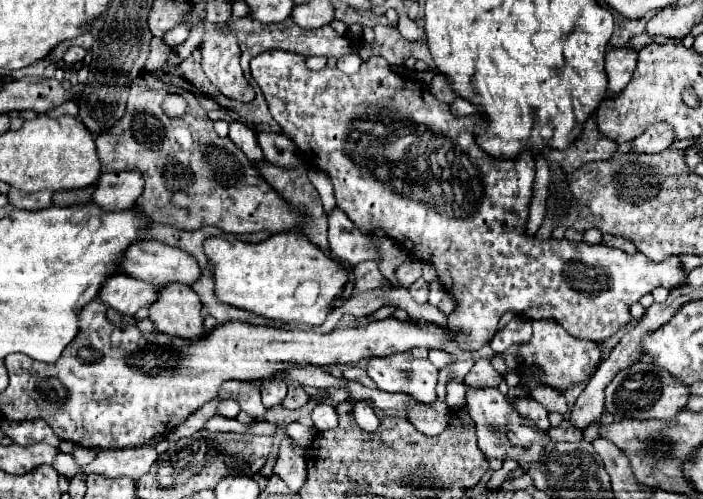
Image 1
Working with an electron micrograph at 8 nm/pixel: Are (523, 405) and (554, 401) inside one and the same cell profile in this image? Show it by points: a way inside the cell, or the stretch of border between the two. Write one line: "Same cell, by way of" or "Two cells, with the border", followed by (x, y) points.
Two cells, with the border (530, 396), (533, 399), (535, 399), (535, 401), (542, 403), (543, 407), (546, 407), (546, 410), (548, 412)

